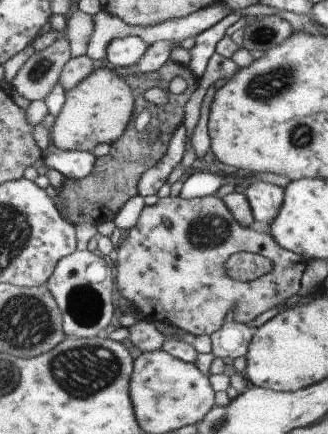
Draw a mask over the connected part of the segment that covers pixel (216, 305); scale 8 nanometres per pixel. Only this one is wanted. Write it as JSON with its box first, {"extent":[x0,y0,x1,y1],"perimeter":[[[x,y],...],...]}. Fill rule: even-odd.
{"extent":[117,196,307,335],"perimeter":[[[208,196],[198,199],[185,200],[181,197],[175,198],[162,198],[155,205],[147,206],[147,208],[142,212],[141,220],[136,224],[135,228],[130,229],[122,238],[117,252],[117,279],[118,282],[118,292],[120,296],[125,297],[130,300],[139,312],[145,317],[149,322],[157,324],[159,321],[164,323],[171,323],[192,335],[210,335],[214,334],[223,328],[226,323],[226,318],[230,312],[234,313],[233,320],[236,323],[245,323],[250,325],[255,322],[260,316],[268,313],[272,308],[288,302],[288,298],[296,296],[300,292],[300,286],[302,286],[302,276],[306,272],[307,260],[298,255],[297,253],[291,252],[290,250],[284,249],[276,240],[271,236],[271,234],[266,234],[266,232],[256,232],[254,228],[245,228],[237,222],[237,219],[233,216],[233,213],[229,210],[229,207],[225,204],[223,198],[218,198],[218,196]],[[243,251],[248,253],[257,253],[267,257],[273,263],[272,272],[258,278],[254,281],[236,281],[228,277],[227,271],[225,270],[226,262],[234,255]]]}

